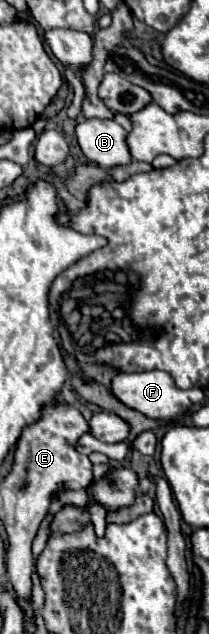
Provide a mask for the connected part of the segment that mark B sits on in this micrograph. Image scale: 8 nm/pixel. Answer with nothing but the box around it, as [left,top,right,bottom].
[76,120,132,168]

